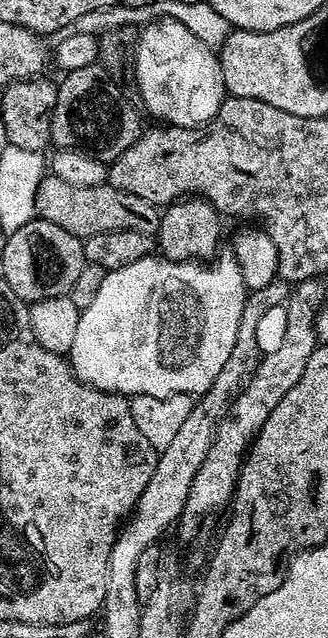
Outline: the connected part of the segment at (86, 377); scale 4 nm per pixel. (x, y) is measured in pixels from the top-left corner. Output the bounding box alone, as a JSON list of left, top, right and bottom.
[68,254,248,397]

